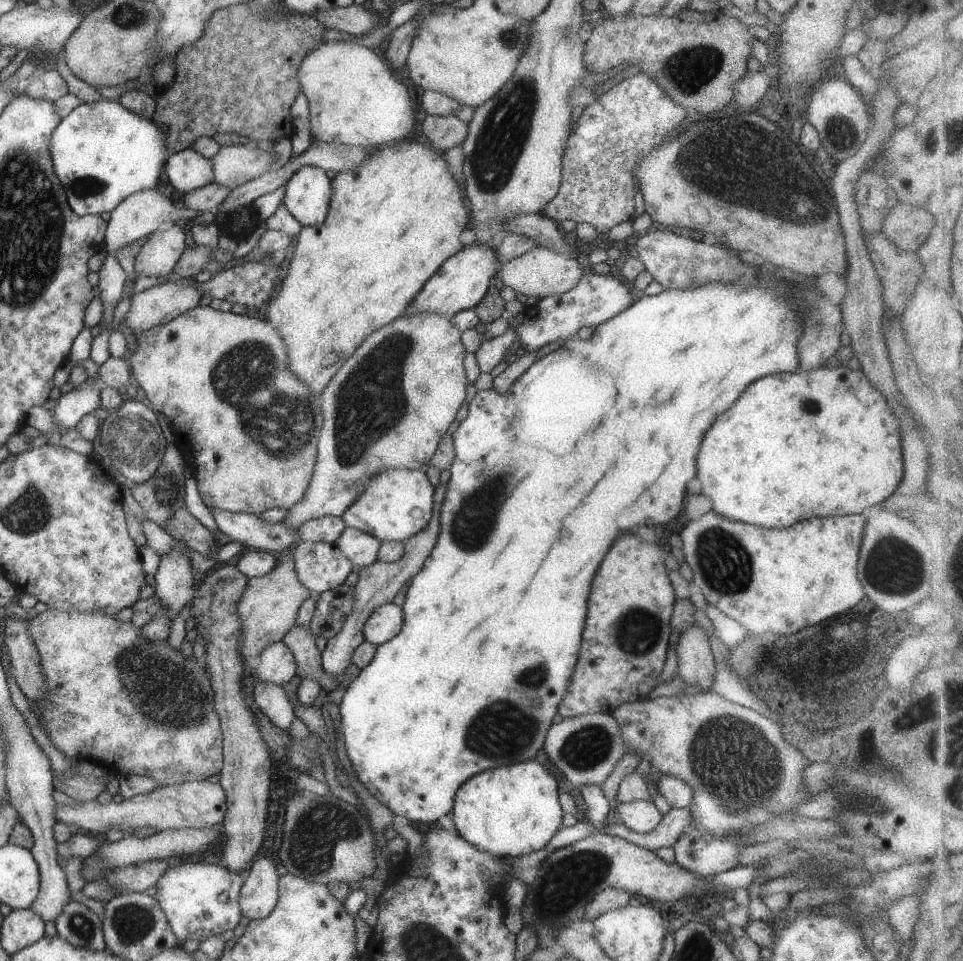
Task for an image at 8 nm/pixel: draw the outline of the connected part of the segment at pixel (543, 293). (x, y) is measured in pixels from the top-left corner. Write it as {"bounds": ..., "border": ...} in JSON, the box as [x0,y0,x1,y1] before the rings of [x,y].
{"bounds":[496,246,584,300],"border":[[[536,246],[522,256],[517,256],[514,260],[501,265],[496,277],[500,280],[502,287],[511,288],[523,300],[528,296],[543,299],[552,295],[564,294],[580,282],[582,274],[584,270],[578,266],[578,261],[564,254],[556,254],[552,250]]]}

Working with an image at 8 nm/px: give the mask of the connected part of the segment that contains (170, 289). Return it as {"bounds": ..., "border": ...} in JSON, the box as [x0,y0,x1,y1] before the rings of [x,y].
{"bounds":[126,277,202,337],"border":[[[194,277],[181,278],[180,280],[168,280],[159,285],[153,286],[149,290],[138,292],[132,295],[132,306],[126,314],[126,325],[132,330],[136,337],[148,328],[157,327],[174,320],[180,314],[184,314],[188,309],[197,307],[202,298],[200,288],[196,288]]]}

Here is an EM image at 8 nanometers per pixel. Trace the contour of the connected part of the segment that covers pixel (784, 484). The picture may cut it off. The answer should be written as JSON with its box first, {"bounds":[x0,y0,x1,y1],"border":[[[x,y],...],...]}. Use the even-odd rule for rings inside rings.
{"bounds":[698,365,902,528],"border":[[[847,365],[837,368],[824,368],[796,373],[778,373],[755,380],[740,394],[736,404],[720,414],[712,428],[706,432],[700,452],[698,452],[698,480],[700,480],[700,494],[710,496],[712,509],[716,514],[754,526],[764,528],[788,528],[798,520],[812,518],[812,516],[844,516],[860,514],[870,506],[879,507],[896,490],[898,482],[902,480],[902,456],[898,444],[898,420],[894,418],[890,406],[886,404],[886,396],[878,392],[868,380],[863,370],[852,370]]]}

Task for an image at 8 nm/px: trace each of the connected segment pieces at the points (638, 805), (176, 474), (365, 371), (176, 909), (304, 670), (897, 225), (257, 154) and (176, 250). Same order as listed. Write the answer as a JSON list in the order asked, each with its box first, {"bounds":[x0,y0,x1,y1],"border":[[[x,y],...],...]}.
[{"bounds":[615,800,663,834],"border":[[[652,800],[620,803],[615,811],[622,819],[622,824],[640,834],[654,830],[662,822],[663,817]]]},{"bounds":[130,442,190,527],"border":[[[173,442],[168,444],[162,462],[156,468],[154,476],[150,476],[146,482],[133,484],[130,491],[136,502],[142,506],[147,522],[154,522],[162,527],[170,520],[170,516],[183,504],[186,474],[189,474],[189,472],[190,470],[188,469],[187,461],[184,460],[183,453],[180,452],[179,448],[176,448],[176,444]]]},{"bounds":[282,312,469,528],"border":[[[423,312],[412,316],[404,316],[395,318],[392,322],[378,328],[376,332],[372,332],[362,344],[360,348],[344,362],[344,366],[338,369],[338,372],[330,379],[330,382],[326,384],[326,388],[322,391],[322,416],[324,422],[322,423],[322,430],[320,433],[320,440],[318,440],[317,446],[317,459],[314,467],[314,476],[310,481],[310,486],[304,495],[302,500],[299,500],[288,509],[288,516],[284,516],[282,524],[286,524],[288,528],[298,528],[301,524],[304,524],[307,520],[322,518],[322,516],[330,515],[340,517],[344,514],[344,511],[354,500],[360,496],[361,492],[368,486],[369,480],[372,480],[372,476],[384,472],[384,470],[394,468],[404,468],[410,470],[418,470],[422,468],[426,462],[434,456],[440,439],[448,432],[448,427],[454,420],[456,420],[456,413],[464,400],[467,400],[467,386],[469,384],[466,378],[466,371],[464,366],[464,360],[466,351],[462,344],[461,332],[450,322],[451,318],[448,316],[442,316],[437,314],[430,314],[430,312]]]},{"bounds":[156,860,244,944],"border":[[[216,860],[192,862],[168,868],[156,886],[156,900],[160,902],[172,932],[183,944],[186,940],[202,942],[210,936],[221,936],[226,930],[234,930],[242,913],[238,904],[240,889],[244,884],[240,872],[230,872],[218,866]]]},{"bounds":[281,625,338,692],"border":[[[294,625],[294,628],[281,641],[292,651],[298,665],[297,675],[302,680],[310,678],[310,680],[318,682],[325,691],[335,692],[338,687],[336,678],[329,676],[324,670],[322,652],[318,650],[315,638],[310,627],[304,628],[304,626]]]},{"bounds":[885,203,932,249],"border":[[[910,203],[898,205],[895,212],[885,212],[885,234],[895,243],[903,244],[905,247],[915,249],[919,245],[923,245],[931,238],[932,230],[932,214],[928,212],[926,207],[915,207]]]},{"bounds":[211,145,277,188],"border":[[[249,145],[223,146],[211,158],[214,166],[214,183],[228,188],[238,188],[262,174],[270,172],[277,159],[270,152]]]},{"bounds":[135,224,186,276],"border":[[[175,224],[155,230],[135,258],[138,275],[166,276],[172,272],[186,250],[186,234]]]}]

